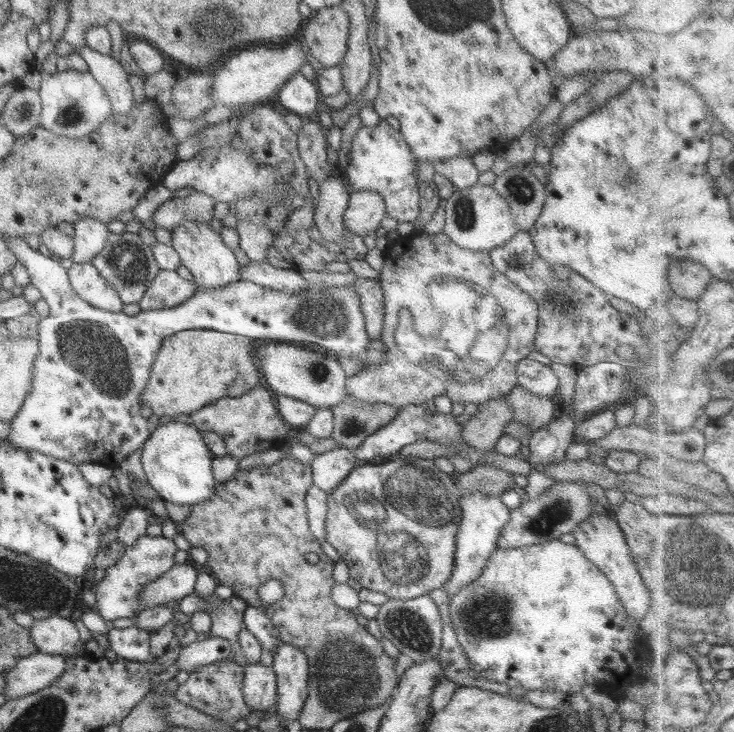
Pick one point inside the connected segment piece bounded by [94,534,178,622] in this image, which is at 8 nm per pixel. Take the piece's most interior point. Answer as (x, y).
(118, 594)

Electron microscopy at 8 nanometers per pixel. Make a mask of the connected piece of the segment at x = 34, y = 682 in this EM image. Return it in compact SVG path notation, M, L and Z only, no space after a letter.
M35 652L27 657L19 657L16 664L4 672L6 688L4 697L16 699L34 694L50 686L65 669L65 657Z

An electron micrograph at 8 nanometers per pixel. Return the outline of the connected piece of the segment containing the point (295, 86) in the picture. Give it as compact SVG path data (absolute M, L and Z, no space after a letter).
M297 73L280 88L274 101L280 102L294 115L315 117L319 104L318 98L320 94L316 82L310 82L304 75Z

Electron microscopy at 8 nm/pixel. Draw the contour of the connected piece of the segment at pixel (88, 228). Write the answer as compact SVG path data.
M82 218L74 226L74 252L71 259L74 263L90 261L106 246L109 231L107 224L96 218Z

